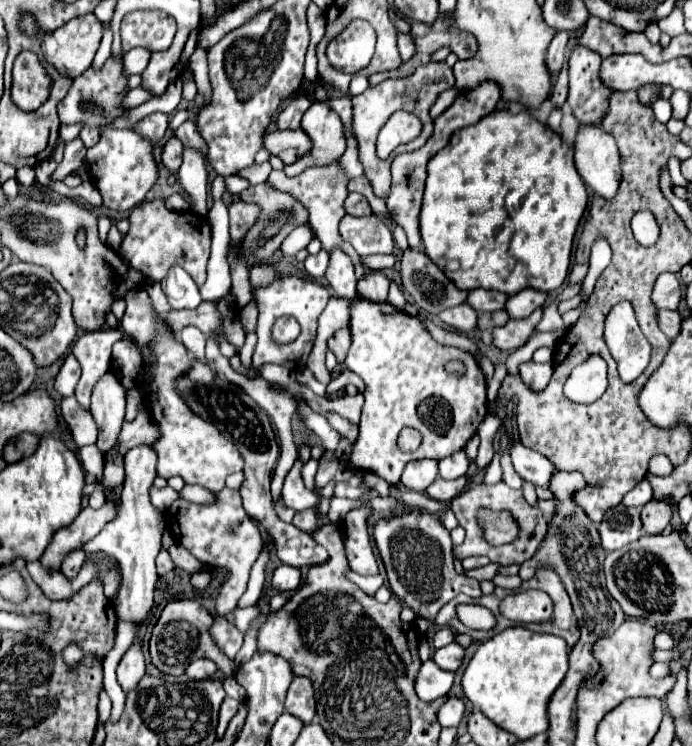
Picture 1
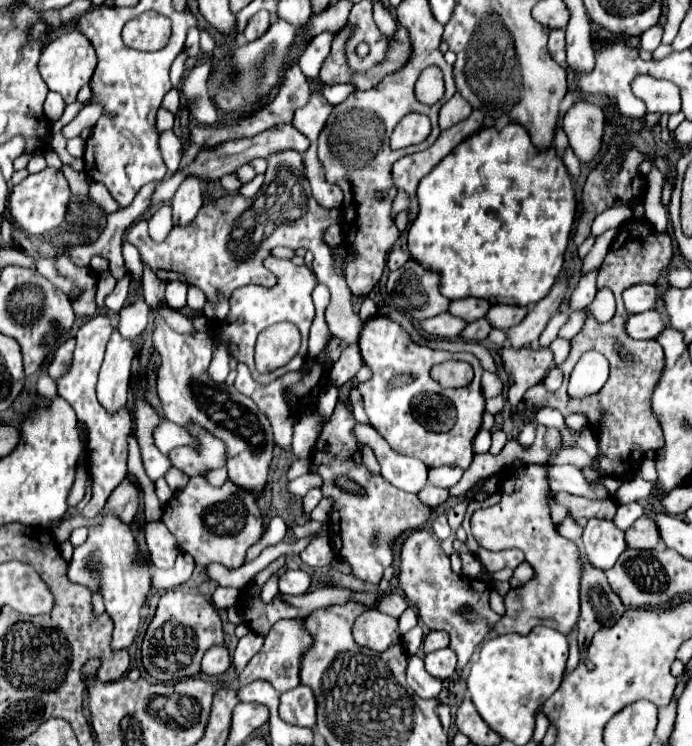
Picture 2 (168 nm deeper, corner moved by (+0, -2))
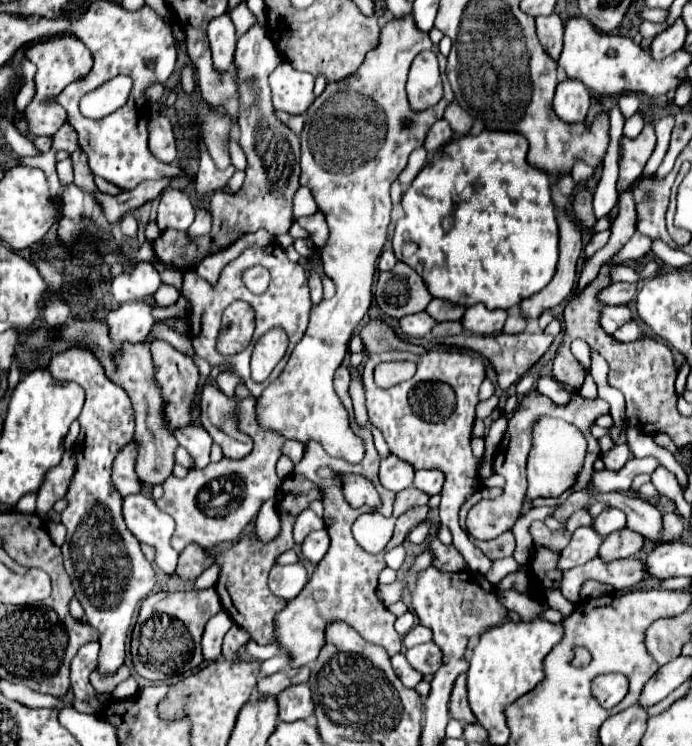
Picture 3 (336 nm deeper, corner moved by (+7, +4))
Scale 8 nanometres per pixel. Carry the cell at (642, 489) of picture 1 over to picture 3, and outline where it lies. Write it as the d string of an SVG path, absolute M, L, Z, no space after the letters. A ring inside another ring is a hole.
M609 507L609 509L605 509L603 513L599 513L599 515L593 519L591 527L597 529L597 533L599 533L601 537L607 537L609 533L625 527L625 513L621 513L621 509Z

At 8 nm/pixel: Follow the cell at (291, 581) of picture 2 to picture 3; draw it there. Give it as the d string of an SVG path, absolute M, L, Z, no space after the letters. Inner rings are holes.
M301 563L275 565L269 573L269 589L281 599L293 599L307 583L307 571Z

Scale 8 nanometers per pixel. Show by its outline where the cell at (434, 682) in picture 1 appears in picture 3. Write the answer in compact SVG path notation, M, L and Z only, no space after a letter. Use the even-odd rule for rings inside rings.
M403 653L391 657L391 663L393 663L393 669L395 669L397 677L401 679L401 683L403 683L405 687L415 687L415 685L423 679L423 675L421 675L419 671L415 671L415 669L407 663L407 659L405 659Z

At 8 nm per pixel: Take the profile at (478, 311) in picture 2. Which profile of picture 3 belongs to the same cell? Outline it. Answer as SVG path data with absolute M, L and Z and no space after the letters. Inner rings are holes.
M433 299L427 309L425 309L435 321L459 321L465 313L465 307L461 305L453 305L449 301L441 301L441 299Z

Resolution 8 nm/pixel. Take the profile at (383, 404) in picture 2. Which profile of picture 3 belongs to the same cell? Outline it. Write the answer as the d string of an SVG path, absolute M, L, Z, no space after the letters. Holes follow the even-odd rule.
M387 351L387 353L371 353L369 361L363 369L363 383L367 395L369 421L377 427L391 453L403 457L413 469L439 469L445 475L445 483L441 491L439 504L440 523L446 525L453 538L453 547L465 555L469 569L485 573L491 567L491 561L481 553L479 547L473 545L467 531L459 524L459 510L462 504L477 491L477 465L479 459L471 453L471 427L475 421L475 405L479 403L479 385L485 379L485 367L479 357L467 353L445 353L445 351L429 351L425 355L415 355L409 351ZM409 359L417 365L417 373L413 379L403 381L391 389L381 389L373 381L373 369L381 361Z

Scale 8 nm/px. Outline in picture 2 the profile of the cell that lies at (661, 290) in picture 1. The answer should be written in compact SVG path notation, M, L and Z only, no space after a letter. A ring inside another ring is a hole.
M634 285L624 291L624 305L630 313L652 311L658 305L658 287L656 285Z

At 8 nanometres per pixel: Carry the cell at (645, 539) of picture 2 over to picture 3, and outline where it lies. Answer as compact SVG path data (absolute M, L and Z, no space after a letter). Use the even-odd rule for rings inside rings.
M625 527L619 533L611 533L609 537L603 539L599 557L601 557L601 561L625 559L625 557L633 557L641 547L643 547L643 537Z

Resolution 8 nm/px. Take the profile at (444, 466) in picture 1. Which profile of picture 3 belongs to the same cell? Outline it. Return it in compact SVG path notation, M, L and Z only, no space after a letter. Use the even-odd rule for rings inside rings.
M421 469L421 471L415 471L413 485L415 485L415 489L421 489L423 493L429 493L433 497L433 495L441 493L443 473L439 469Z

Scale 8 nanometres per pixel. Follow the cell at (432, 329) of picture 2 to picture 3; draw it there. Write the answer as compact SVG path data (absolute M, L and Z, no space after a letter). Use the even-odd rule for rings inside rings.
M427 311L421 313L413 313L413 315L405 315L399 319L399 327L405 335L409 337L425 337L429 335L429 331L437 325L437 321L433 321L433 317L429 317Z

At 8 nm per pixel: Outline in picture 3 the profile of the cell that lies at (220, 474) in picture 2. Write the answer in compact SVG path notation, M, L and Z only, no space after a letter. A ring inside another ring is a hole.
M191 425L191 427L177 429L173 435L175 435L177 443L191 453L195 467L203 469L209 463L209 449L211 449L213 439L209 437L209 433L205 429L201 429L199 425Z

